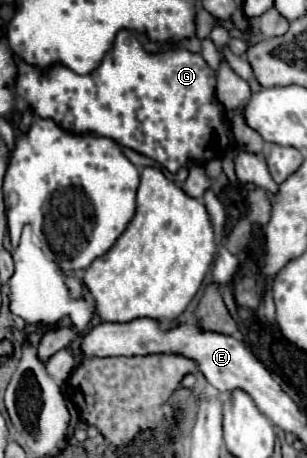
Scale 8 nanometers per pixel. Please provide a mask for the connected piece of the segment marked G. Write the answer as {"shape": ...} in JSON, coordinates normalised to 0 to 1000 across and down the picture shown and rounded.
{"shape":[[[404,63],[378,76],[365,111],[345,116],[339,133],[300,159],[254,164],[215,146],[182,142],[150,164],[137,164],[130,155],[85,142],[59,124],[52,124],[52,142],[59,142],[52,199],[85,225],[111,234],[111,242],[124,242],[124,255],[176,260],[189,273],[202,273],[202,282],[235,290],[306,286],[332,299],[358,299],[378,312],[502,347],[560,382],[586,365],[606,365],[632,352],[671,356],[678,347],[691,347],[710,330],[723,299],[730,299],[730,325],[743,317],[743,269],[730,260],[723,229],[697,221],[704,164],[645,116],[619,116],[606,107],[567,107],[495,120],[469,111],[463,94],[430,68]]]}

